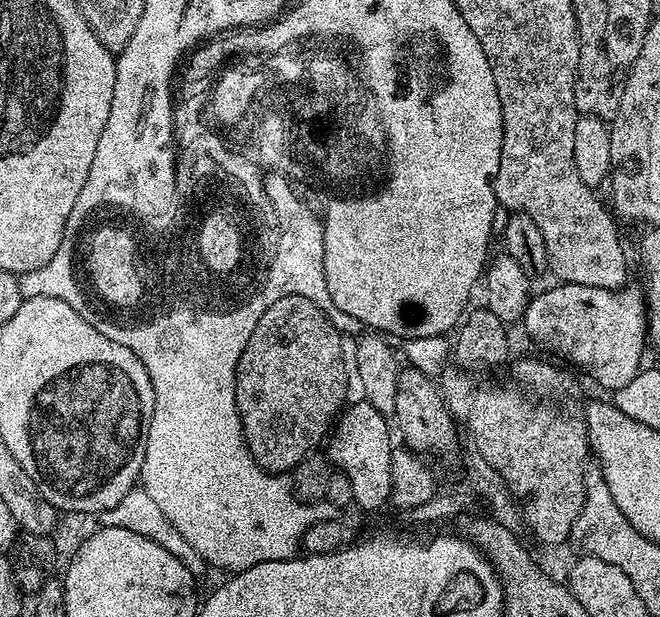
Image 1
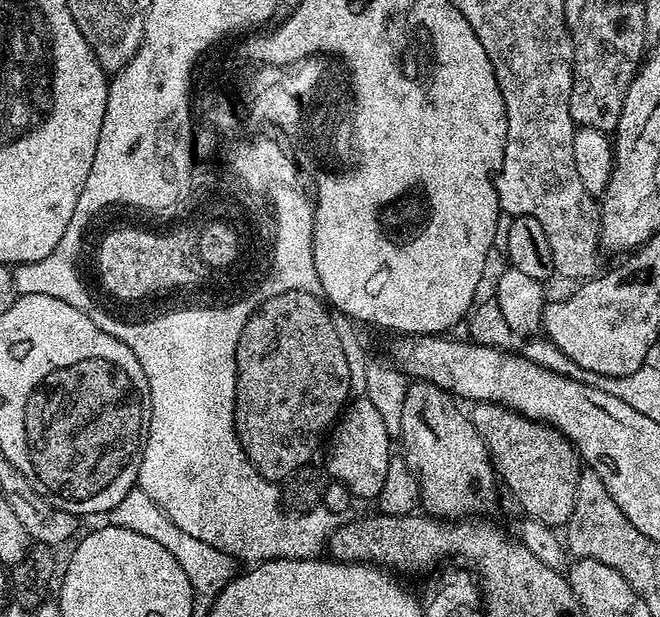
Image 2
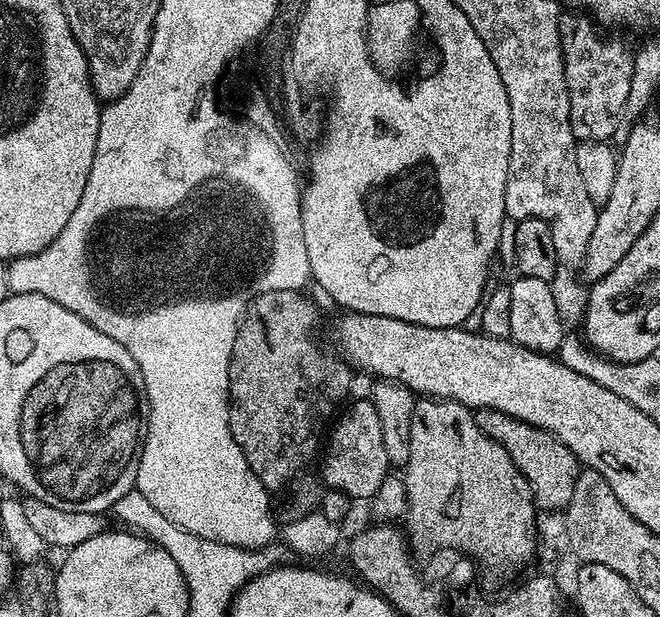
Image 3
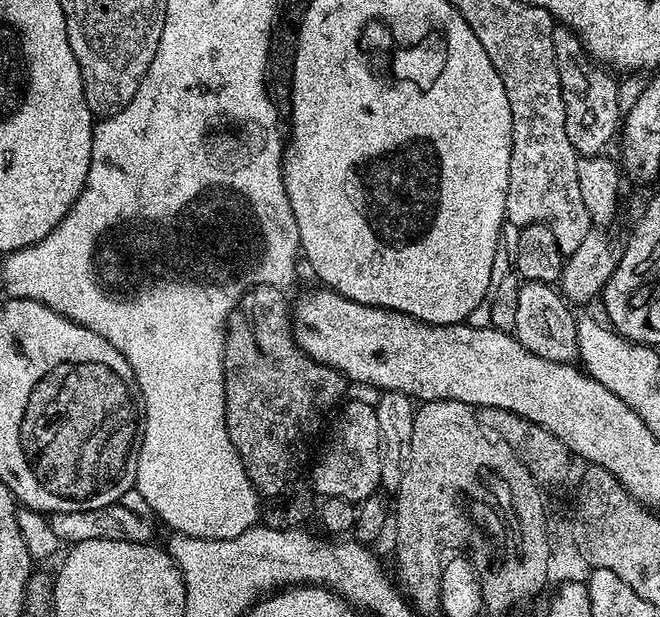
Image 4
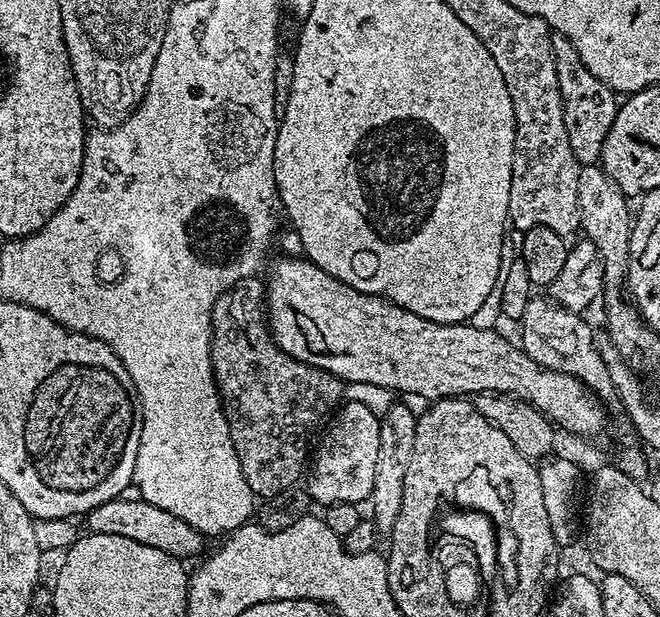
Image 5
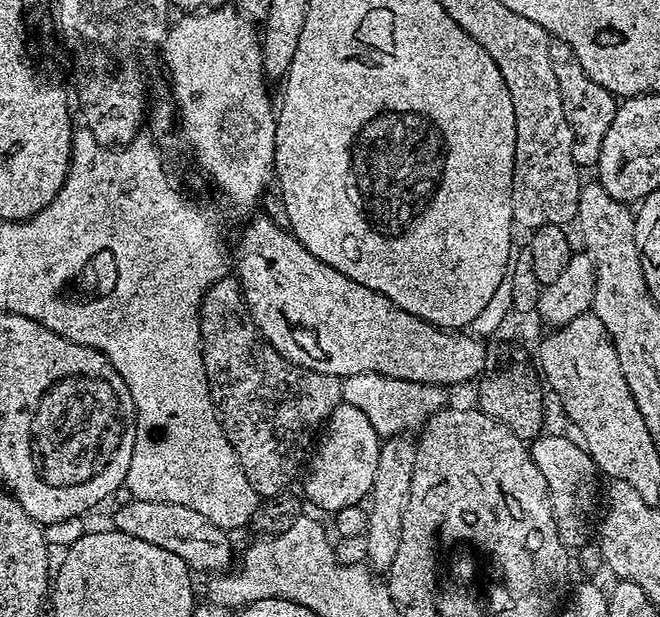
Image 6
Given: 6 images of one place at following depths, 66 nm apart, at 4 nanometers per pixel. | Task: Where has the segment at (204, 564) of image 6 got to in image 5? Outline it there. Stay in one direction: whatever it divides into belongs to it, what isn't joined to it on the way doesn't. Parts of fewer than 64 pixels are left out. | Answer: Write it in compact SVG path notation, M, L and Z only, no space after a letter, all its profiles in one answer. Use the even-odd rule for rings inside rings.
M123 498L111 500L95 508L93 512L87 513L87 520L88 532L118 534L122 538L142 542L142 546L154 546L154 550L162 550L171 556L187 558L187 556L197 555L196 557L199 557L205 551L205 537L198 530L194 530L194 526L190 526L190 522L182 522L182 518L170 514L170 510L161 510L160 507L145 500L125 500Z

